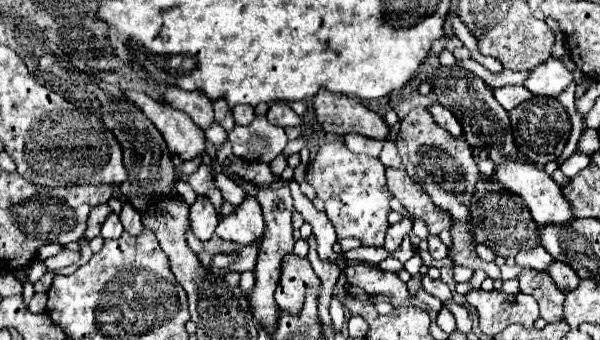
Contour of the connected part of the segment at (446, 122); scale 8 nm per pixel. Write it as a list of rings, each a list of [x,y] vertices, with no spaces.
[[[436,102],[436,104],[432,104],[428,110],[430,110],[434,122],[440,124],[444,130],[448,130],[452,136],[460,136],[460,134],[462,134],[462,126],[458,124],[458,120],[452,116],[452,112],[450,112],[448,108],[444,108],[442,104]]]

